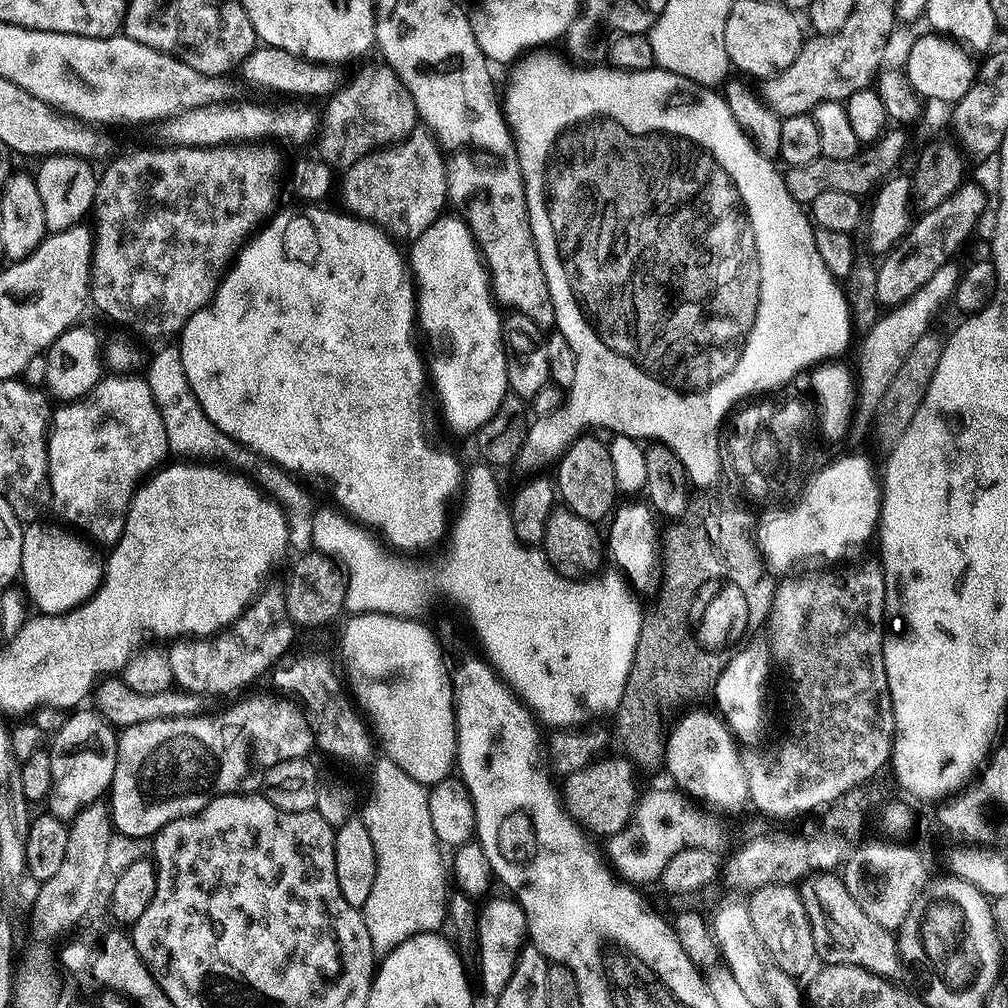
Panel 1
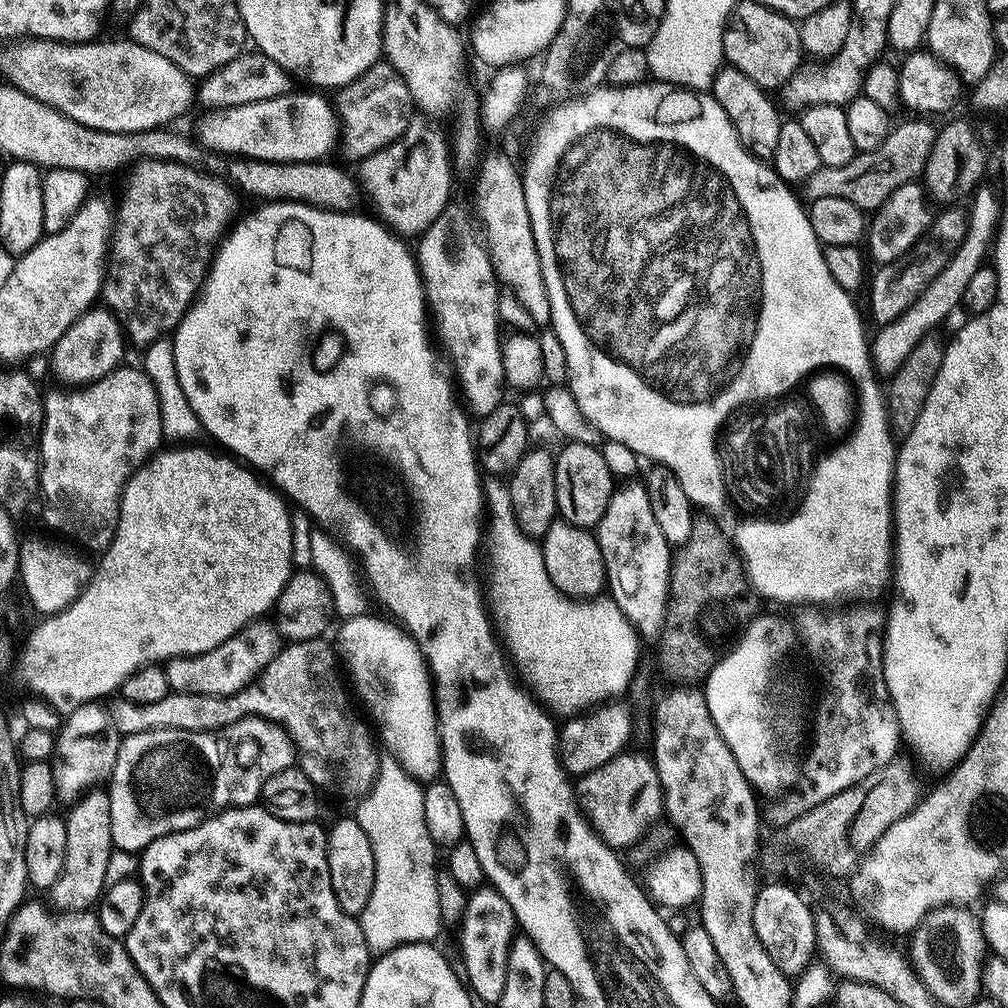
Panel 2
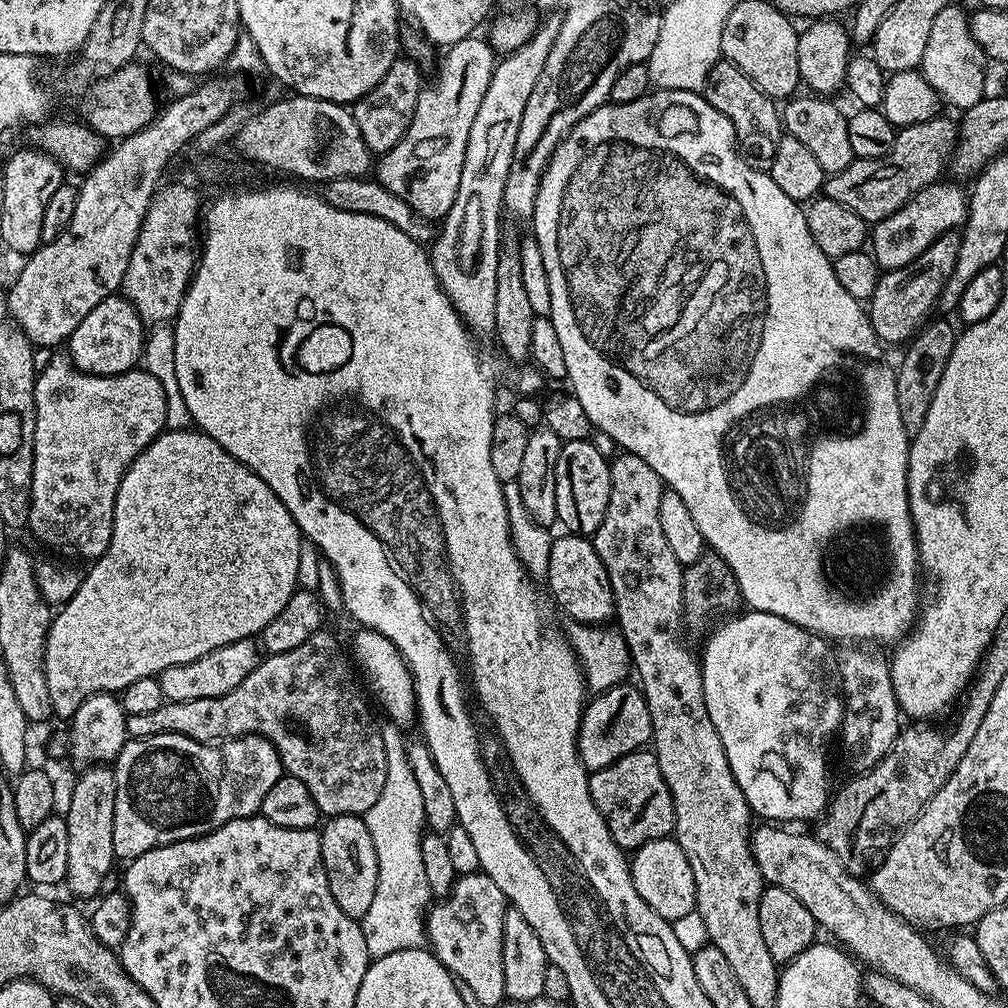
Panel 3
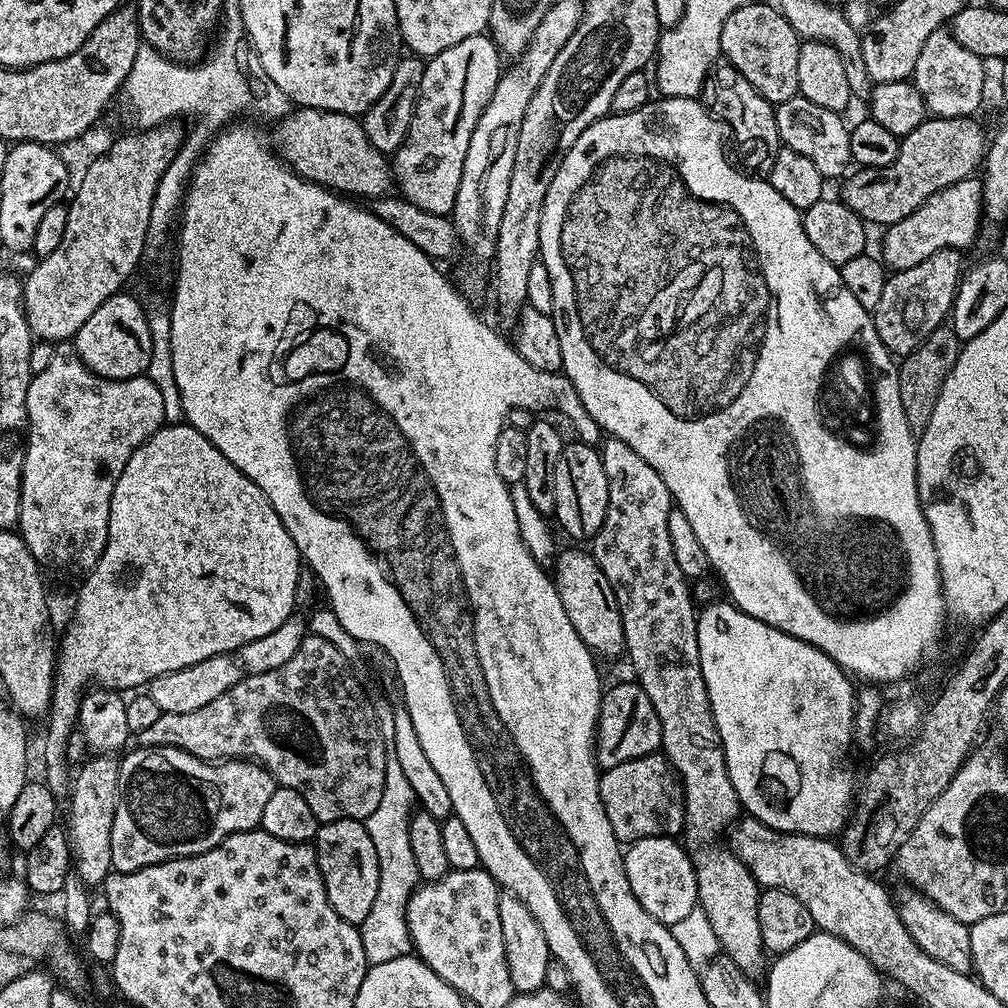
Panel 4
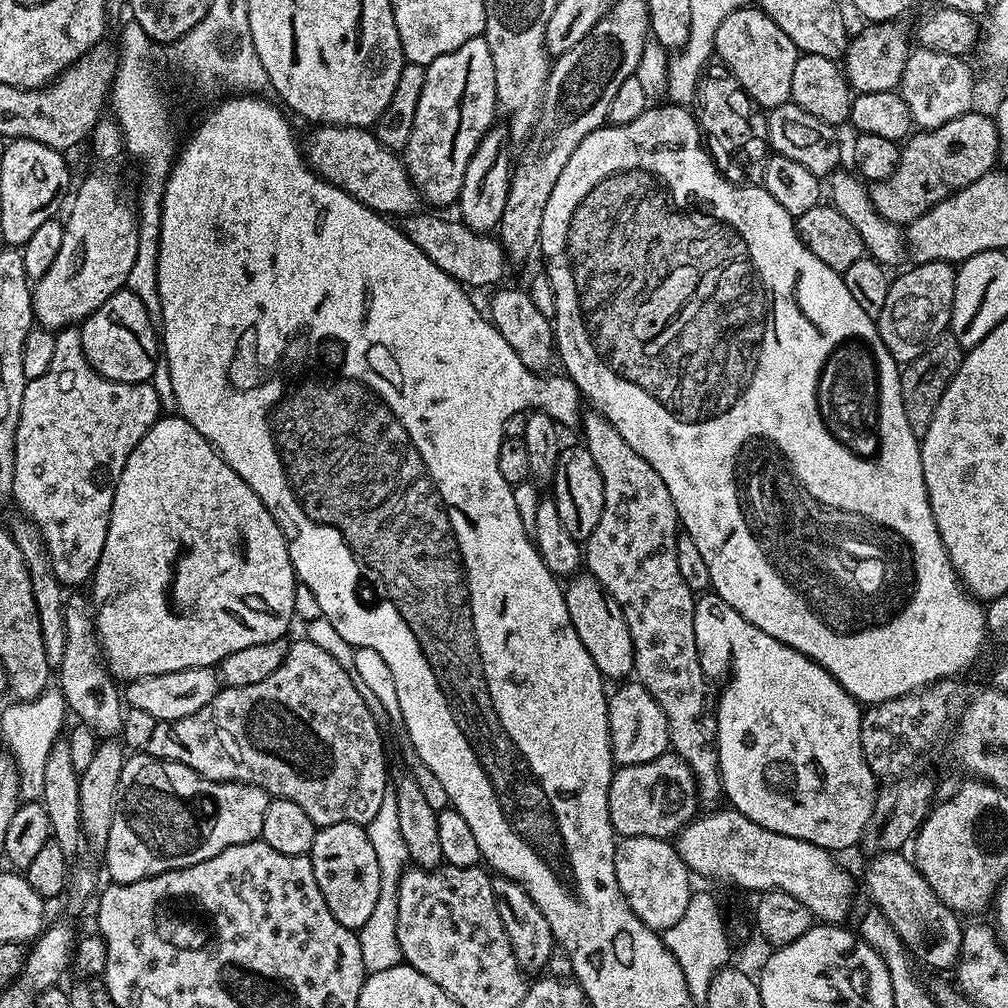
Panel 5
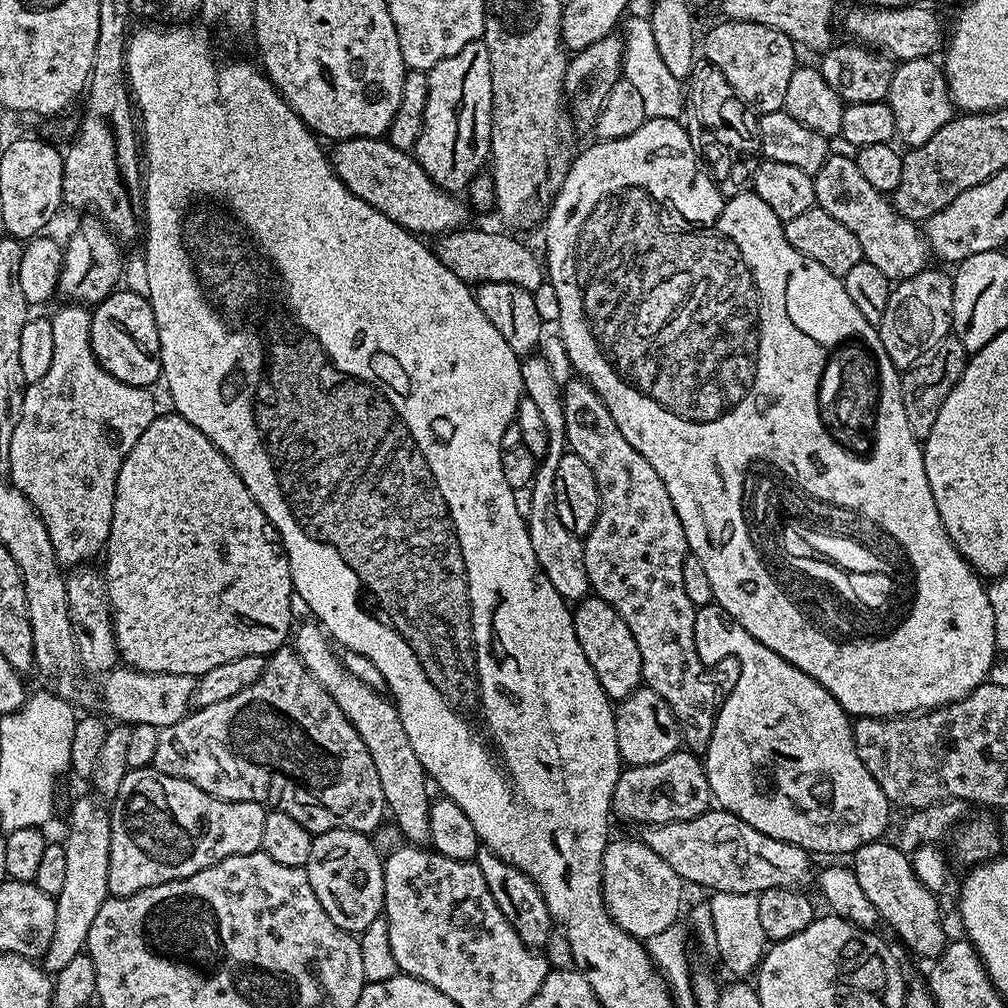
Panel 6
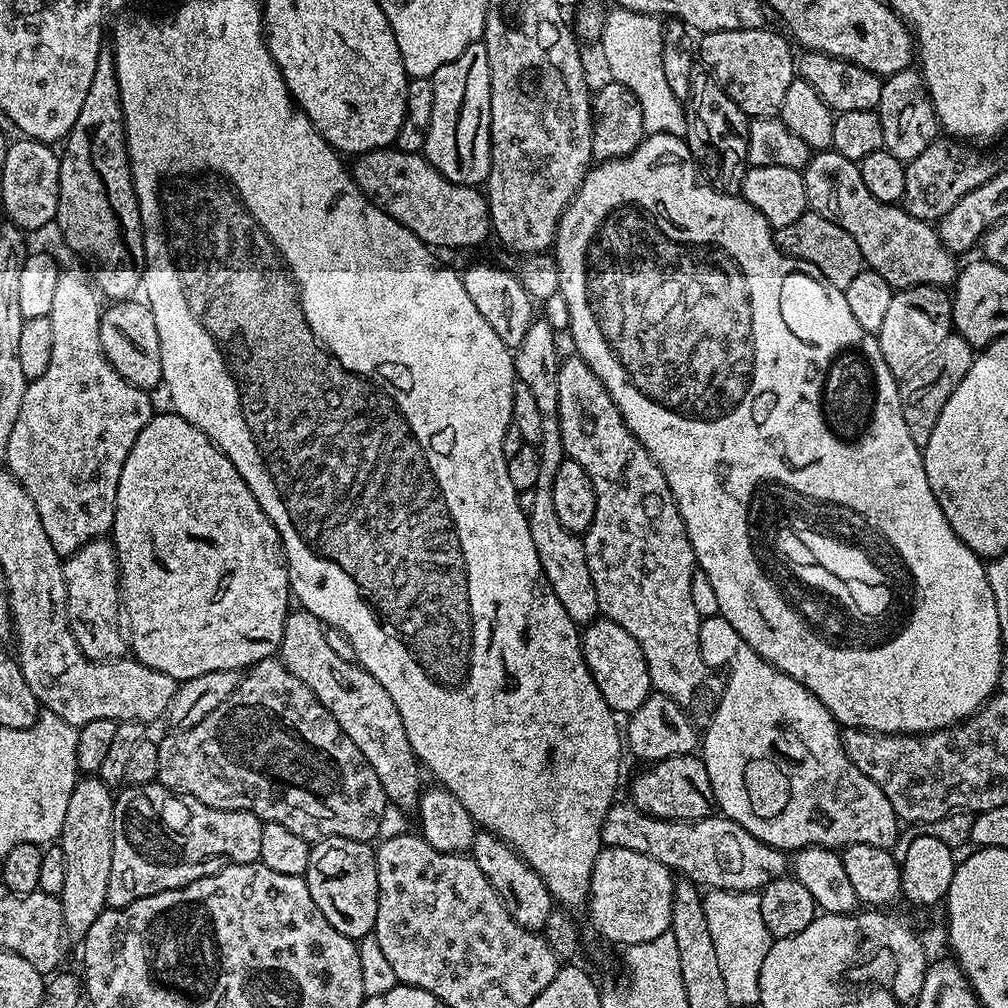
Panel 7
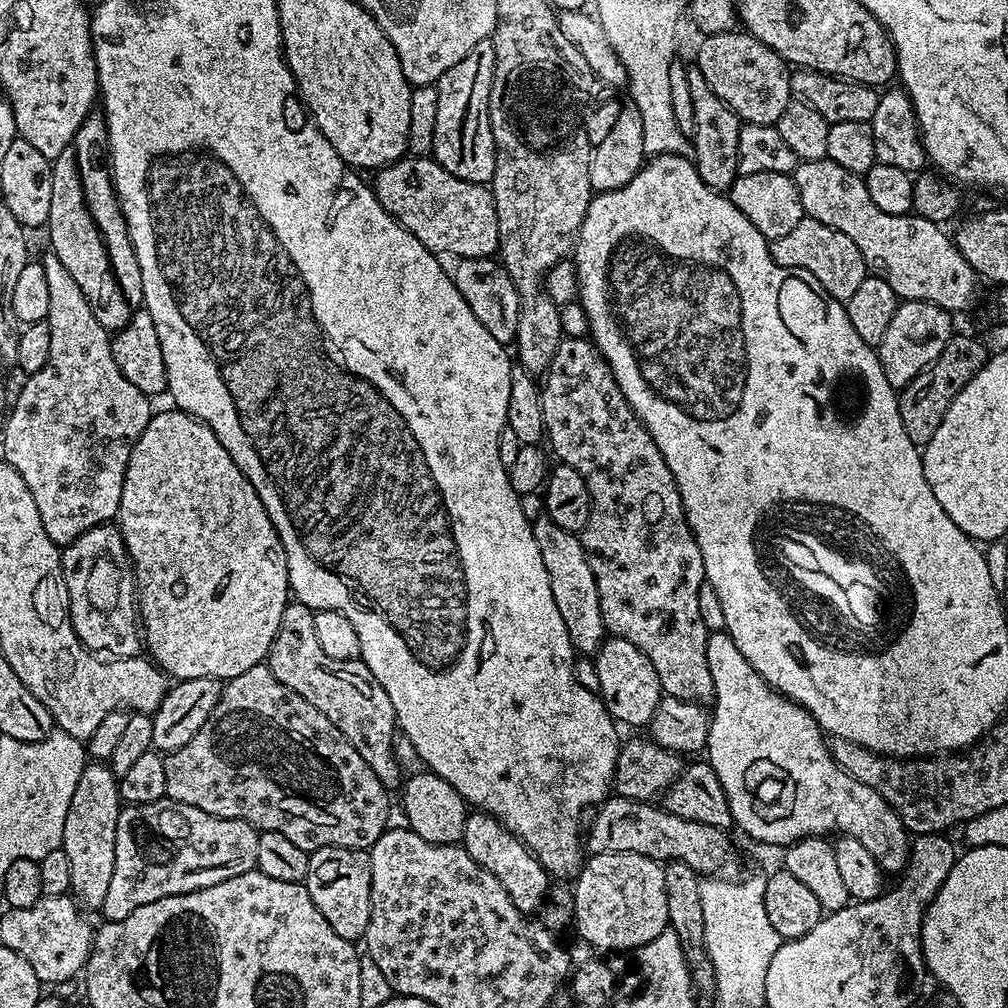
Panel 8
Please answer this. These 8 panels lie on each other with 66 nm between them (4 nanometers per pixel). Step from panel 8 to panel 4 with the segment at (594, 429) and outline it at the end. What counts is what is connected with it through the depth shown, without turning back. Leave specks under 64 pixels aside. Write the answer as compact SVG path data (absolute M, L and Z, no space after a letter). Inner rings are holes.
M608 438L599 445L598 451L606 470L606 482L610 486L610 502L598 534L590 541L590 551L598 566L602 566L602 574L606 574L616 595L624 627L624 651L626 660L632 663L632 668L636 671L635 683L640 684L642 690L646 690L646 698L654 702L654 714L658 714L658 722L662 726L662 754L668 759L668 763L680 777L680 785L684 787L684 826L686 837L688 836L686 848L692 857L692 865L696 868L698 907L706 914L706 918L710 918L710 927L714 929L714 934L718 934L721 953L729 956L734 966L738 966L738 970L756 978L766 968L762 930L758 930L758 902L762 889L731 847L723 848L716 844L716 839L737 823L742 809L734 790L734 782L730 782L724 747L720 741L718 726L714 722L706 682L702 678L696 633L698 608L694 603L689 581L682 574L682 570L678 570L678 562L674 562L674 546L670 546L668 516L672 512L674 501L658 470L654 470L654 466L646 462L646 458L634 454L634 450L626 446L626 442Z

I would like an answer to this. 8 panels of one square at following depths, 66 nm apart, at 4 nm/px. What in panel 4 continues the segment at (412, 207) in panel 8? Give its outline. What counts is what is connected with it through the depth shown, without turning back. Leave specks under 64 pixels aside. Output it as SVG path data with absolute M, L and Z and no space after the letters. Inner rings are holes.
M297 107L275 121L270 140L274 151L303 180L321 184L350 198L389 195L394 188L394 173L389 157L379 152L366 138L363 123L357 117L330 110Z

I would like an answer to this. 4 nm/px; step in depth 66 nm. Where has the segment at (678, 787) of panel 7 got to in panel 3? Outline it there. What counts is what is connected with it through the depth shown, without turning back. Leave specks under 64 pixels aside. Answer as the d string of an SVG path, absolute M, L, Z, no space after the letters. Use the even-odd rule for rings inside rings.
M641 750L618 758L618 762L591 773L588 785L590 798L594 798L594 806L598 806L598 814L602 814L619 848L635 850L651 840L667 840L675 833L674 798L666 778L662 778L655 751Z

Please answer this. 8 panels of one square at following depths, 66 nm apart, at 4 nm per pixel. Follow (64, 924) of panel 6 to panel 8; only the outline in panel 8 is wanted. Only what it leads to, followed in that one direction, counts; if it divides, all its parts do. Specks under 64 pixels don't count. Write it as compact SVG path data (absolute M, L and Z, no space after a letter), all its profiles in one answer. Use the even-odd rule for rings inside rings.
M104 762L85 763L82 778L78 778L78 786L74 786L74 798L70 798L70 810L66 810L66 826L62 830L62 847L66 850L66 858L70 858L71 895L85 909L103 909L110 878L114 878L114 842L121 807L120 782L111 767Z

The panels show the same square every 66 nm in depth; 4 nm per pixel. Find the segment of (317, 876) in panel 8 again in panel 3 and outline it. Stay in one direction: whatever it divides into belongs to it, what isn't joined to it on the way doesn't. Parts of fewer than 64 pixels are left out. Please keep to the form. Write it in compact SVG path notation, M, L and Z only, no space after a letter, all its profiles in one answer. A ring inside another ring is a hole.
M333 816L323 821L319 833L330 894L334 894L334 902L338 902L342 914L360 921L366 910L370 910L378 886L378 854L374 854L374 841L370 839L370 830L366 830L364 817Z

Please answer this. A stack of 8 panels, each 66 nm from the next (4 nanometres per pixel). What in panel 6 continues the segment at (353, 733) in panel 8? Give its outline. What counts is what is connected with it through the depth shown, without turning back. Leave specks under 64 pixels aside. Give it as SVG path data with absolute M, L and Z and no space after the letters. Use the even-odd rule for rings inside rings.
M311 623L304 624L301 628L299 625L295 629L294 650L300 655L300 661L304 663L306 670L310 670L313 678L332 695L334 702L338 702L342 714L350 718L362 742L366 742L370 758L374 758L374 770L378 770L378 782L382 782L384 807L391 823L409 845L427 845L430 841L430 806L433 802L433 797L426 794L426 782L430 777L422 762L418 762L418 754L414 754L410 738L406 738L406 726L402 726L402 718L395 703L383 691L370 687L362 682L362 678L350 674L343 659L332 653L333 645L324 629L319 623Z

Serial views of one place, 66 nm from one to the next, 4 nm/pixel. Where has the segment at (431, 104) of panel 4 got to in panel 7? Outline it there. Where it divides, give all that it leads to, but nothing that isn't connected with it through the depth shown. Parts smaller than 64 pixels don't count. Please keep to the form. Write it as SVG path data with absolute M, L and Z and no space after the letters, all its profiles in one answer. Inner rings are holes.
M482 42L471 44L430 79L434 86L434 114L430 114L430 130L422 154L442 178L455 184L483 185L492 161L490 58L486 46Z

